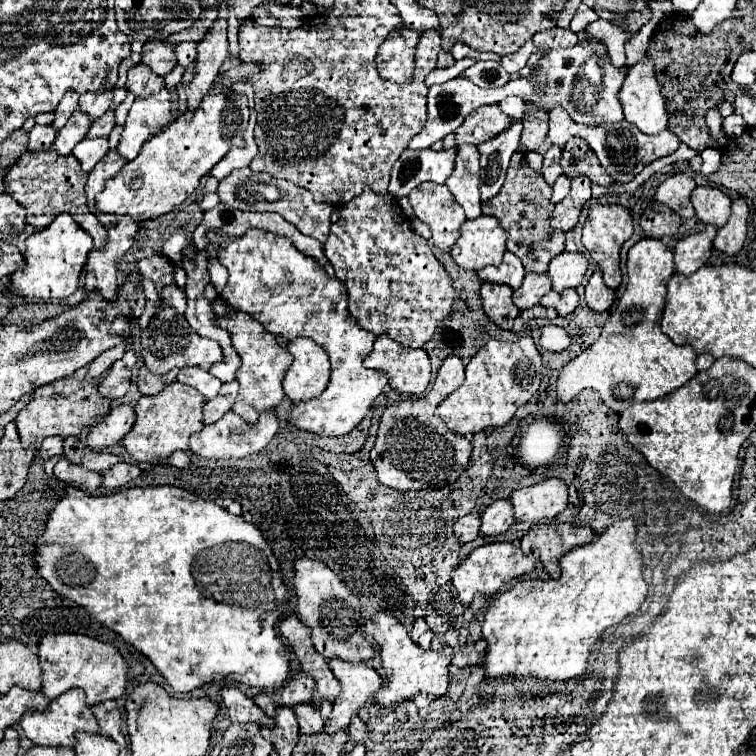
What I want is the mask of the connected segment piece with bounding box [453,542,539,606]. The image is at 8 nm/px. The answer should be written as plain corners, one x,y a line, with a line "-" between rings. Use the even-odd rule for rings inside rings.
491,542
485,546
475,548
455,570
453,570
453,586
457,588
459,600
469,606
473,596
477,592
485,594
485,596
493,596
497,594
505,584
509,584
513,578
519,578
523,574
529,574
535,570
539,556
535,552
523,554
519,546
511,544
511,542

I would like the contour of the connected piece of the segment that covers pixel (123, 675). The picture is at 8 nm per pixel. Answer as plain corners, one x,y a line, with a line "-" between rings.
45,634
39,644
43,668
43,694
51,700
71,688
81,688
87,694
87,704
95,706
105,700
121,698
127,680
127,662
119,650
107,642
81,634

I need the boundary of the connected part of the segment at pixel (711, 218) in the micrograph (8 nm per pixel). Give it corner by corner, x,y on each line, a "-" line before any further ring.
697,186
691,194
691,202
697,218
703,224
713,224
721,228
731,214
731,198
713,186

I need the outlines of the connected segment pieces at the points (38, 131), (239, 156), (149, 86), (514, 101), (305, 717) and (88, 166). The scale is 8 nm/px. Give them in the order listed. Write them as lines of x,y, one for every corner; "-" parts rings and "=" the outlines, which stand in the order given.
35,124
29,132
29,150
49,150
55,140
55,130
51,126
=
251,108
251,118
249,118
251,128
245,132
245,142
247,142
247,146
245,146
245,148
233,148
233,150
229,150
229,154
227,154
217,166
213,166
211,176
215,176
217,180
221,180
221,178
227,178
233,170
249,166
249,162
251,162
253,156
257,154
257,142
255,142
255,134
253,134
253,130
255,130
255,118
257,118
257,114
255,114
255,110
=
135,64
129,70
129,78
127,78
127,88
135,94
135,96
149,96
155,94
159,90
163,90
165,82
159,74
153,74
153,70
149,70
149,66
145,64
=
511,96
511,98
501,100
501,102
499,102
499,108
501,108
507,116
511,116
513,120
519,120
519,118
523,116
523,110
525,110
523,100
517,98
517,96
=
299,704
293,708
295,714
297,714
297,720
299,720
299,728
303,734
321,734
323,732
323,718
319,714
319,710
313,706
313,704
=
85,138
81,144
75,146
73,154
81,162
81,168
85,172
91,172
95,164
109,152
107,138

